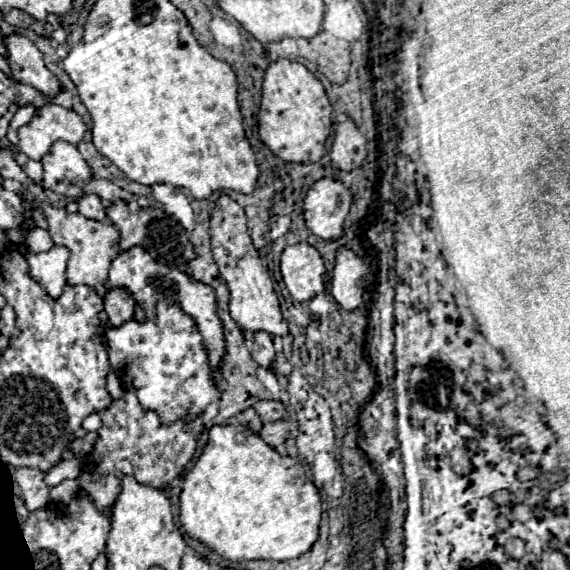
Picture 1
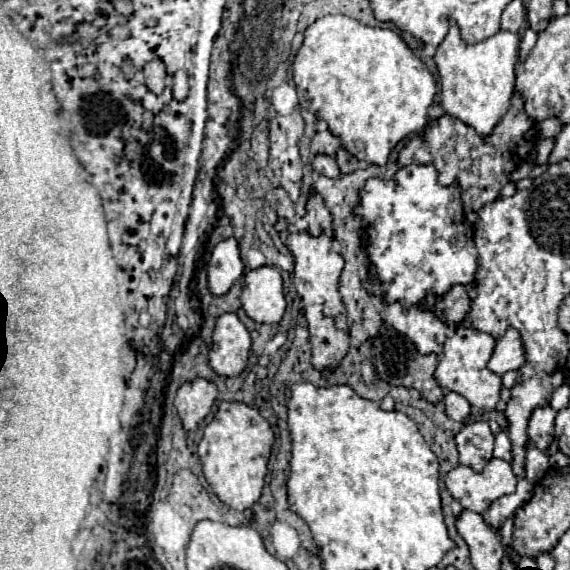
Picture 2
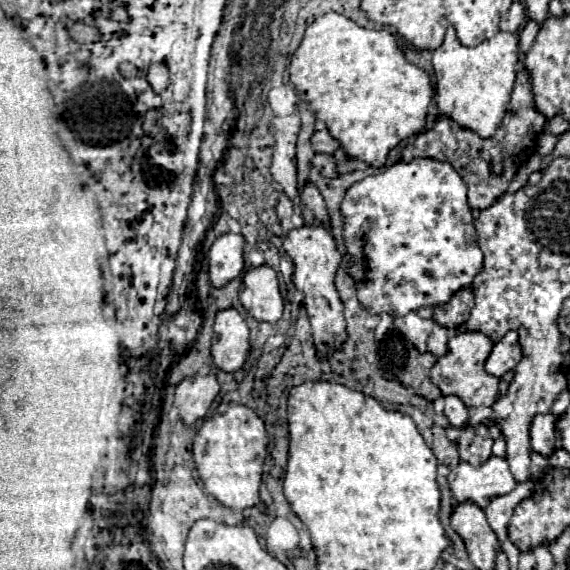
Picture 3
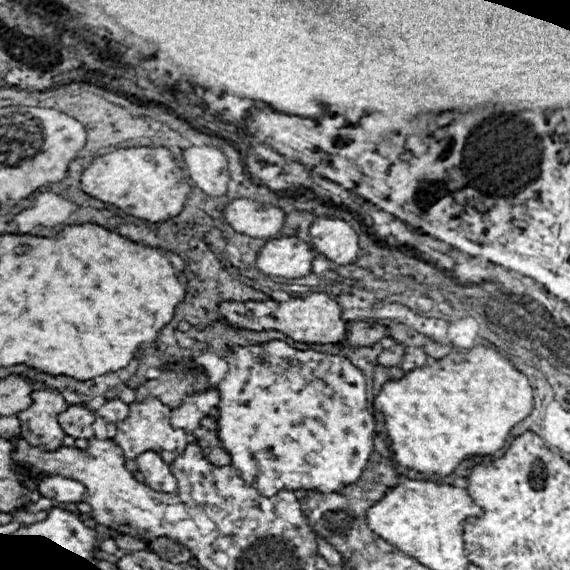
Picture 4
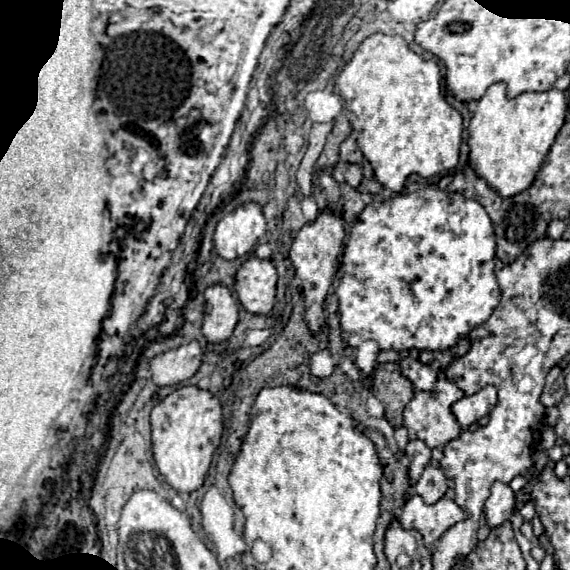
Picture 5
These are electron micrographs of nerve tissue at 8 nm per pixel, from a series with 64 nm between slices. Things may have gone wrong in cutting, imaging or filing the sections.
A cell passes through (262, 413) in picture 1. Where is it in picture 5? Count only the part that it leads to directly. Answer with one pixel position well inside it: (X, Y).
(352, 173)

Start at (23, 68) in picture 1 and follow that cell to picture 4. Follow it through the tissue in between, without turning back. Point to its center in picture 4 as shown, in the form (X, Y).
(6, 397)

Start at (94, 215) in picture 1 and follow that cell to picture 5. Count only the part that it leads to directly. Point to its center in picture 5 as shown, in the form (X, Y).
(418, 452)

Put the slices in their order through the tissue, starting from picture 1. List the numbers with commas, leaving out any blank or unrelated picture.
1, 2, 3, 4, 5

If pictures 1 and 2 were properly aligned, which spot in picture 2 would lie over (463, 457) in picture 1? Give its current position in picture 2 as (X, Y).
(148, 79)

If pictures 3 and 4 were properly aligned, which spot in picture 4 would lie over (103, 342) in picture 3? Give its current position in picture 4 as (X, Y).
(281, 94)

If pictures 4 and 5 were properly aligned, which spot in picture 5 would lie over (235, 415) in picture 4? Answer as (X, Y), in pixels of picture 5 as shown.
(417, 328)

